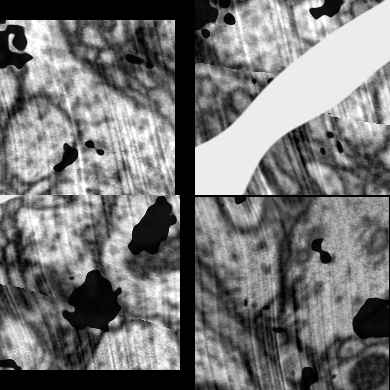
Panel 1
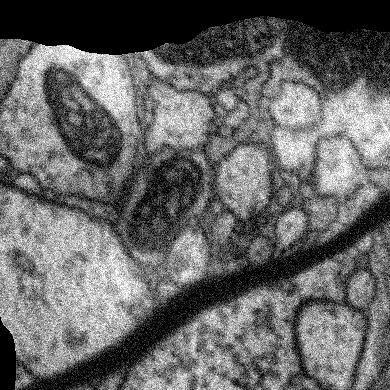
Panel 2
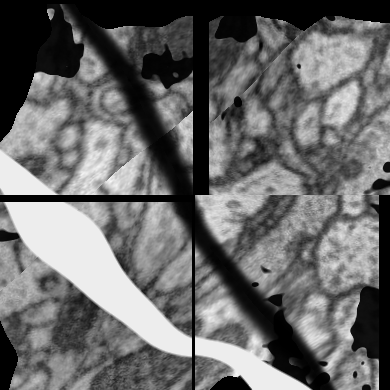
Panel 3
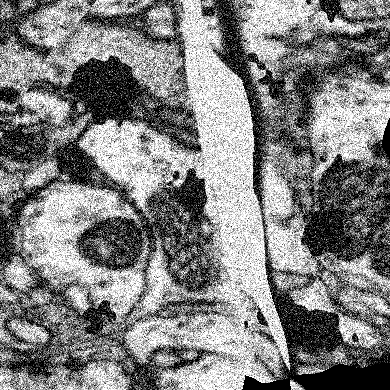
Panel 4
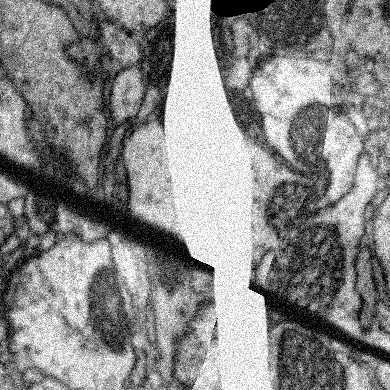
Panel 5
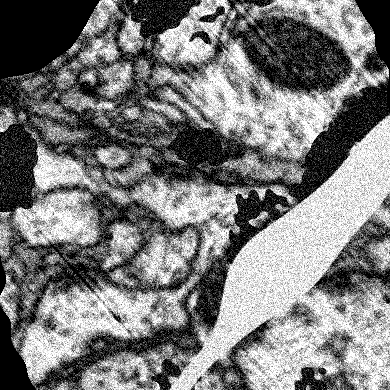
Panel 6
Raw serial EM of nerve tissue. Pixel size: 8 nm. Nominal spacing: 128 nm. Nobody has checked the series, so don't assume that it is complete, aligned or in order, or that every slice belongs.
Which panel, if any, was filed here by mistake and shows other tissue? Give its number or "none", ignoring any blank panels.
none

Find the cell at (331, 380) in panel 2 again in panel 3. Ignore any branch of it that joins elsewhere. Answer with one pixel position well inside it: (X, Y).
(367, 252)

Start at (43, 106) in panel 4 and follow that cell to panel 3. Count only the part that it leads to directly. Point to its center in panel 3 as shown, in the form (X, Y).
(342, 105)

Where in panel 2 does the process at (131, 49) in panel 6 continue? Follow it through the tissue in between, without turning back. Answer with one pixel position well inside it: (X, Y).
(363, 287)

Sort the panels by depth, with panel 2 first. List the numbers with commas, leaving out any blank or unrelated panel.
2, 1, 6, 3, 4, 5

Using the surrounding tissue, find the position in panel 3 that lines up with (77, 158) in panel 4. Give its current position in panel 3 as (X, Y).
(262, 148)

